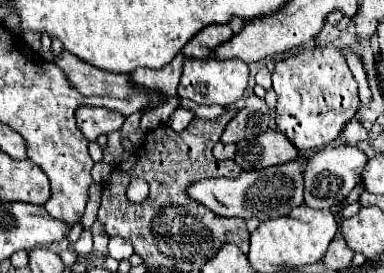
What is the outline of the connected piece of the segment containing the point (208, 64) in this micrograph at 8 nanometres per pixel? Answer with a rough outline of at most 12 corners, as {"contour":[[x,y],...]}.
{"contour":[[187,59],[179,97],[233,105],[249,79],[245,61]]}

